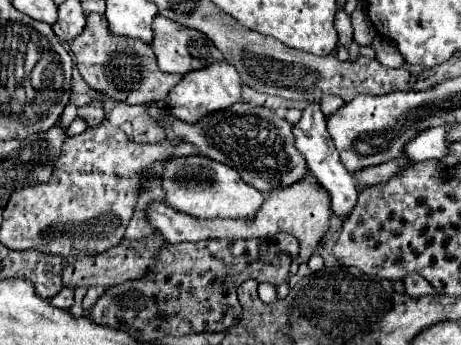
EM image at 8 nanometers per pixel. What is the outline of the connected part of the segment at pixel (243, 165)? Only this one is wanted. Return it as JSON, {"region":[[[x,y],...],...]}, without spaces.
{"region":[[[152,102],[152,104],[146,104],[146,110],[150,110],[150,108],[158,110],[158,116],[166,122],[166,126],[170,126],[174,130],[176,138],[190,142],[200,154],[236,168],[244,182],[256,186],[262,192],[290,186],[290,184],[298,182],[300,178],[304,178],[308,172],[308,166],[306,166],[302,154],[294,146],[292,126],[286,120],[278,118],[274,114],[274,110],[238,102],[230,108],[206,114],[200,122],[188,124],[188,122],[180,122],[172,114],[170,106]]]}

